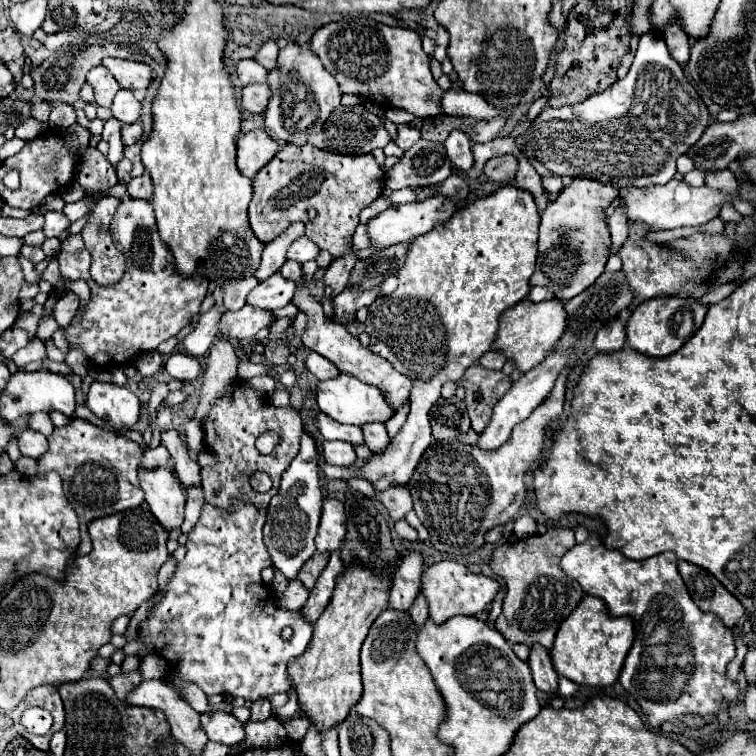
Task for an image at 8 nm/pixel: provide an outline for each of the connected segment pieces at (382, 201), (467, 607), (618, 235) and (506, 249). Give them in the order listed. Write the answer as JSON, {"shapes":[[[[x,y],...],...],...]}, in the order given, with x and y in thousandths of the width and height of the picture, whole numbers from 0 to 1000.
{"shapes":[[[[504,259],[485,274],[483,274],[475,286],[476,295],[485,295],[489,290],[497,287],[500,283],[515,275],[516,265],[511,259]]],[[[601,741],[577,743],[566,749],[558,759],[558,783],[569,802],[569,817],[577,825],[585,825],[593,817],[606,812],[630,815],[632,810],[643,807],[643,802],[656,791],[659,780],[661,780],[661,772],[653,765],[646,765],[640,759],[624,759],[614,746],[606,746]]],[[[820,275],[807,286],[804,299],[807,299],[807,312],[810,312],[810,336],[817,336],[820,323],[825,323],[825,317],[831,315],[831,294]]],[[[669,243],[656,254],[627,262],[608,272],[603,283],[587,294],[577,296],[566,310],[550,315],[537,336],[537,347],[526,360],[526,381],[508,394],[500,394],[487,407],[487,421],[481,426],[484,439],[489,442],[489,463],[505,474],[511,474],[529,495],[545,503],[545,537],[537,561],[521,577],[516,593],[508,601],[492,603],[476,619],[447,619],[437,614],[426,614],[426,624],[431,632],[442,635],[463,635],[481,632],[497,648],[511,648],[513,643],[534,643],[545,632],[550,614],[556,611],[563,593],[571,587],[571,563],[566,556],[566,545],[571,534],[582,526],[582,513],[587,505],[606,505],[616,487],[630,481],[638,468],[651,463],[659,421],[669,407],[677,407],[701,386],[701,365],[709,354],[712,336],[712,296],[714,283],[709,278],[706,262],[701,254]]]]}

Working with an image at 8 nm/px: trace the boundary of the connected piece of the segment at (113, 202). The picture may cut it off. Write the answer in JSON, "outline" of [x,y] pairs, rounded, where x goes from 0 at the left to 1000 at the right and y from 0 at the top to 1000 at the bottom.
{"outline":[[[151,259],[135,262],[116,286],[114,299],[108,302],[111,323],[122,336],[119,362],[132,376],[156,373],[159,365],[164,362],[164,339],[153,331],[146,312],[146,294],[156,272],[159,272],[156,262]]]}

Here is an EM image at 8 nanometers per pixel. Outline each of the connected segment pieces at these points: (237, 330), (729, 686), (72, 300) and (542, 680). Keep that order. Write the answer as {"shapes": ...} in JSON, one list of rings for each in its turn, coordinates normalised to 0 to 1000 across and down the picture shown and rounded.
{"shapes":[[[[325,402],[320,410],[296,413],[288,437],[299,447],[320,450],[320,447],[333,447],[344,437],[360,431],[362,423],[365,423],[365,418],[360,413],[344,410],[344,407],[333,407],[333,405]]],[[[783,706],[775,717],[754,725],[741,743],[741,751],[759,765],[770,780],[780,788],[791,788],[802,796],[807,815],[836,815],[841,847],[828,868],[820,905],[847,931],[862,963],[873,963],[878,955],[899,955],[902,944],[926,944],[942,952],[952,937],[968,934],[976,921],[976,902],[960,897],[960,878],[974,868],[971,836],[958,828],[950,815],[929,810],[915,791],[897,759],[897,738],[889,730],[878,730],[849,742],[833,741],[817,728],[804,728],[791,706]]],[[[98,386],[85,389],[85,392],[74,399],[74,405],[71,405],[71,423],[77,426],[79,434],[87,434],[87,431],[95,426],[103,405],[106,405],[106,402],[103,402],[103,392],[101,392]]],[[[706,852],[698,878],[704,884],[709,910],[722,915],[722,918],[733,918],[738,913],[738,889],[730,878],[730,870],[728,870],[725,860],[714,852]]]]}

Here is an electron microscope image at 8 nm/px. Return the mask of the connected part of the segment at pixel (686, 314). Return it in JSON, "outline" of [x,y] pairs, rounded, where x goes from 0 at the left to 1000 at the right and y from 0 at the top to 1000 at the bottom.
{"outline":[[[881,392],[881,394],[862,394],[852,402],[844,402],[828,429],[828,460],[836,460],[852,471],[878,474],[899,463],[915,442],[929,431],[934,418],[934,407],[923,402],[918,394],[899,394],[899,392]]]}

